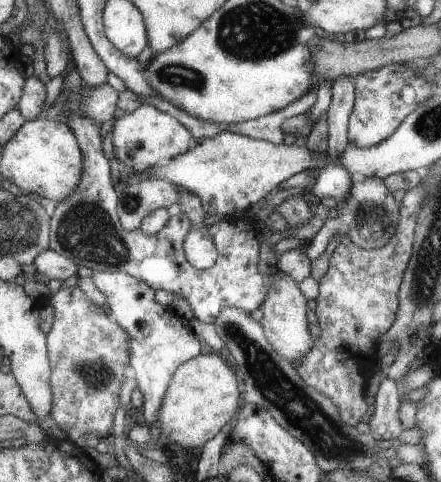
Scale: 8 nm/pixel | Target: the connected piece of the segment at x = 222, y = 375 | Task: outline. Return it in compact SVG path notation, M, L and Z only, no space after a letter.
M200 354L174 372L160 404L156 433L162 432L170 443L189 451L204 447L237 414L238 398L238 382L228 364L218 354Z

